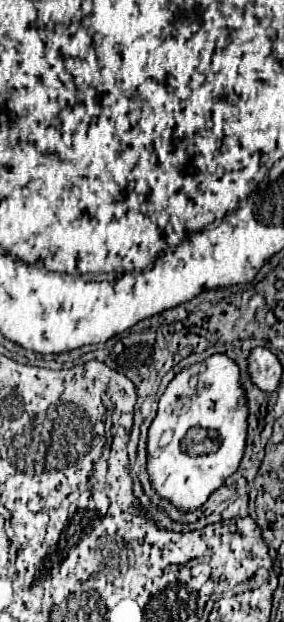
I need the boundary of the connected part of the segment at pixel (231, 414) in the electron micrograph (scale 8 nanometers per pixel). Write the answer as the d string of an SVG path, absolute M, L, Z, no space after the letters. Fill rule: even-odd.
M213 354L203 362L197 362L185 370L181 370L165 388L163 396L159 398L159 410L157 418L149 426L147 434L147 472L151 478L151 488L165 500L169 500L177 510L181 512L195 512L199 510L207 498L239 468L243 448L245 448L245 434L247 434L247 400L245 392L239 384L239 368L237 364L225 356L225 354ZM189 428L205 428L215 430L219 436L219 446L207 446L203 454L189 456L183 450L179 450L179 444Z

